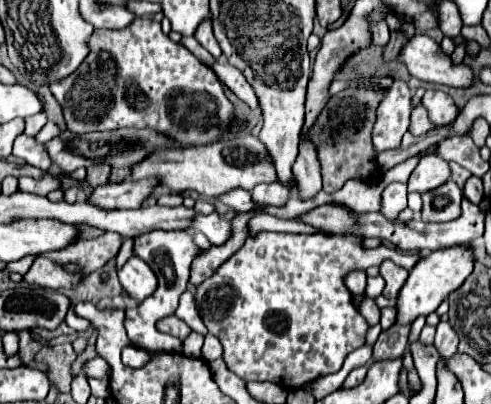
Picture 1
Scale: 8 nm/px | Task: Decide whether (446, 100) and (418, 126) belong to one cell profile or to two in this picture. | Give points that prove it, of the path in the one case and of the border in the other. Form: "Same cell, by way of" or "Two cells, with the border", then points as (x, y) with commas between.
Two cells, with the border (421, 104), (424, 105), (424, 107), (426, 108), (429, 120), (435, 126)

